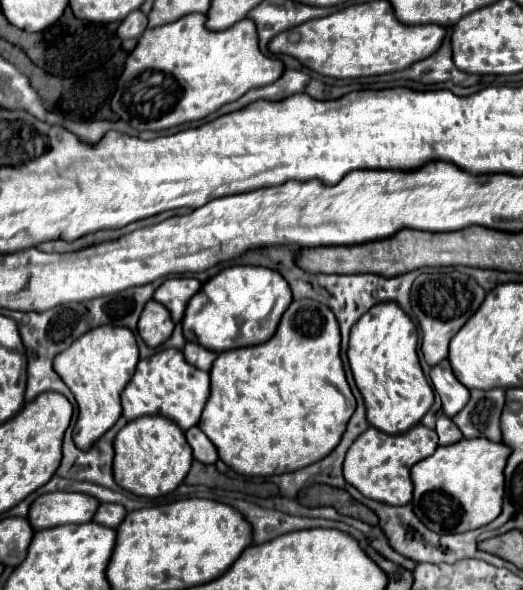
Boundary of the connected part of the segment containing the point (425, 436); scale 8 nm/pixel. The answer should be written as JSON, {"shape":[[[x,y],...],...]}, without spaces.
{"shape":[[[417,424],[411,430],[397,436],[389,436],[369,426],[347,452],[343,462],[343,476],[351,486],[355,486],[367,498],[391,506],[403,506],[411,502],[411,492],[413,492],[413,484],[409,478],[411,466],[431,456],[435,448],[437,448],[437,434],[435,430],[425,428],[423,424]]]}

